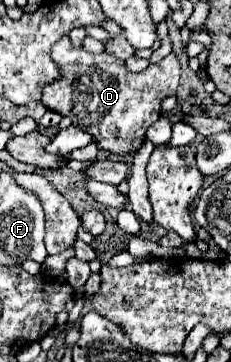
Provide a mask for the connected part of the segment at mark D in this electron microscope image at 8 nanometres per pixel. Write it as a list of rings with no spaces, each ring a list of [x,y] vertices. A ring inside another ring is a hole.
[[[64,37],[64,41],[58,41],[52,47],[52,57],[56,59],[58,65],[62,65],[62,79],[50,83],[44,89],[44,97],[42,103],[48,109],[58,111],[64,117],[70,117],[74,125],[82,127],[82,131],[86,131],[88,135],[94,137],[94,141],[110,151],[110,153],[134,153],[146,137],[146,129],[162,115],[160,103],[164,97],[168,95],[176,95],[176,87],[178,87],[178,79],[180,79],[180,61],[176,53],[168,53],[162,61],[148,65],[144,71],[128,71],[126,63],[118,57],[114,57],[112,53],[88,53],[84,49],[74,49],[70,43],[70,37]]]

